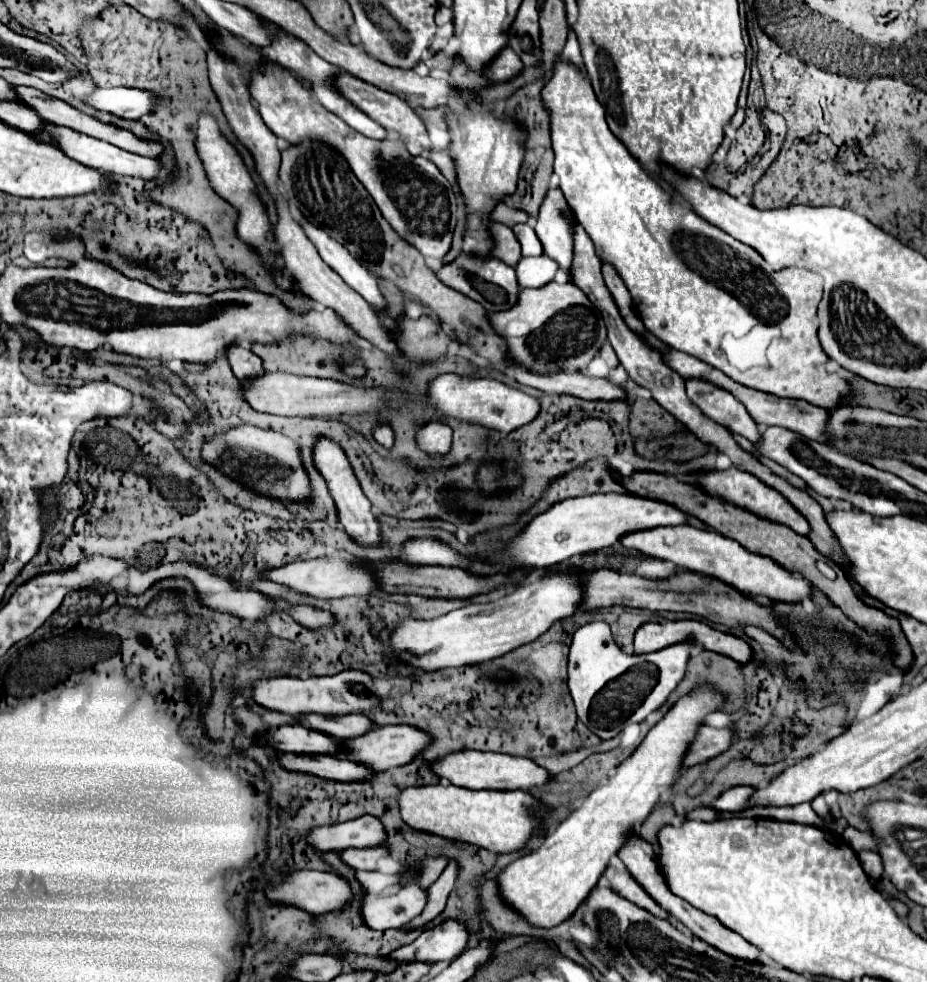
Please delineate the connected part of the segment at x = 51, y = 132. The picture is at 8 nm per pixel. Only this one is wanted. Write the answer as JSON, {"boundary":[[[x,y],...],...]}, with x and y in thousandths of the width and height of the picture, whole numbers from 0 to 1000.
{"boundary":[[[54,127],[54,129],[50,131],[50,135],[43,135],[43,137],[39,137],[39,140],[45,142],[45,144],[52,144],[52,146],[63,148],[73,160],[78,160],[78,162],[82,162],[82,164],[86,164],[86,166],[91,166],[91,168],[95,168],[95,170],[101,170],[101,172],[108,170],[108,174],[119,174],[119,176],[125,176],[125,178],[151,180],[151,182],[162,184],[162,182],[168,182],[168,180],[175,176],[175,172],[177,172],[175,166],[168,164],[168,162],[149,160],[149,158],[138,156],[138,154],[134,154],[134,152],[127,152],[127,150],[123,150],[123,148],[119,148],[119,146],[99,142],[99,140],[95,140],[95,137],[91,137],[91,135],[82,135],[80,131]]]}

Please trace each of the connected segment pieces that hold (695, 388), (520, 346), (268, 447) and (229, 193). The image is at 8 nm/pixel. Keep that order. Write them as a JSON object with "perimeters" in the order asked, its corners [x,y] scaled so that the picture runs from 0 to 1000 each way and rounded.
{"perimeters":[[[[744,386],[740,388],[740,400],[742,406],[755,414],[755,419],[768,427],[770,431],[783,435],[787,441],[800,443],[809,449],[816,449],[820,443],[820,435],[813,431],[813,427],[807,423],[807,419],[796,410],[790,402],[785,402],[781,396],[775,396],[766,390]]],[[[589,260],[561,264],[557,282],[563,296],[557,313],[529,319],[531,333],[535,333],[548,349],[548,362],[563,374],[570,374],[570,378],[600,378],[600,374],[608,374],[608,378],[630,378],[654,347],[654,331],[643,311],[617,286],[595,286],[600,276],[602,270]]],[[[259,433],[246,439],[242,445],[227,447],[218,457],[218,465],[222,469],[235,467],[235,461],[239,461],[248,471],[261,471],[265,476],[263,484],[255,484],[255,480],[246,480],[246,484],[257,486],[259,490],[280,498],[283,504],[309,510],[311,504],[306,502],[313,496],[313,510],[330,510],[334,506],[334,494],[332,494],[332,486],[326,476],[321,453],[302,441],[278,437],[272,433]]],[[[216,117],[214,131],[211,131],[211,150],[214,150],[214,158],[220,166],[220,172],[222,172],[222,178],[227,182],[229,192],[237,201],[242,201],[246,207],[250,207],[259,217],[259,223],[257,223],[259,227],[255,229],[255,235],[257,235],[259,243],[263,247],[276,252],[280,256],[280,260],[285,260],[285,262],[289,262],[291,256],[296,256],[296,260],[300,260],[300,252],[296,247],[296,239],[293,239],[293,233],[289,229],[289,221],[285,217],[285,211],[283,211],[280,203],[276,203],[274,184],[272,184],[261,160],[255,156],[255,152],[237,135],[229,117]]]]}

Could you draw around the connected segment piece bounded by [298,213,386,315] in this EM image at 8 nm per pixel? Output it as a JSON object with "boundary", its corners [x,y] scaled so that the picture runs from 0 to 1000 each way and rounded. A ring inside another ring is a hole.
{"boundary":[[[321,217],[321,225],[324,225],[330,241],[343,254],[345,262],[350,264],[350,268],[354,268],[384,298],[388,298],[412,321],[416,309],[414,309],[414,302],[412,302],[412,298],[408,294],[408,284],[399,282],[395,272],[391,268],[384,268],[384,264],[380,264],[378,256],[371,254],[369,247],[362,247],[362,243],[358,243],[350,233],[339,231],[324,217]]]}

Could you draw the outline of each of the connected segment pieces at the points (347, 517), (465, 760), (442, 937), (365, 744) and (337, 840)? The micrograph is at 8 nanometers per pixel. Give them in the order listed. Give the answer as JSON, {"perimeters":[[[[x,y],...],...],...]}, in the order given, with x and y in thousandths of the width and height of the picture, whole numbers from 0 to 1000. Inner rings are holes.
{"perimeters":[[[[343,443],[339,447],[339,455],[337,455],[337,467],[341,478],[345,480],[345,484],[352,490],[352,496],[362,512],[362,520],[365,520],[365,529],[369,533],[369,537],[375,541],[375,545],[380,545],[386,553],[393,555],[406,555],[410,551],[410,535],[408,529],[401,522],[401,512],[397,510],[397,506],[391,502],[391,496],[380,480],[380,474],[371,461],[371,457],[358,449],[352,443]]],[[[494,765],[488,769],[481,769],[466,777],[466,785],[472,791],[483,793],[490,799],[503,801],[503,803],[574,803],[585,801],[595,795],[595,789],[578,779],[574,773],[567,771],[554,771],[548,767],[531,767],[531,765]]],[[[479,936],[475,942],[460,946],[447,960],[436,962],[421,970],[429,979],[488,979],[503,966],[507,948],[496,936]]],[[[416,738],[416,740],[401,742],[391,751],[375,753],[375,755],[371,755],[371,759],[373,759],[373,771],[378,771],[386,777],[393,777],[397,781],[403,781],[406,785],[416,785],[421,781],[442,777],[444,771],[451,771],[453,767],[457,767],[466,759],[466,755],[468,753],[451,740],[444,740],[444,738]]],[[[391,830],[388,834],[343,842],[332,850],[332,856],[345,867],[408,863],[414,858],[414,854],[419,854],[419,850],[414,850],[414,838],[410,838],[410,834],[403,830]]]]}

